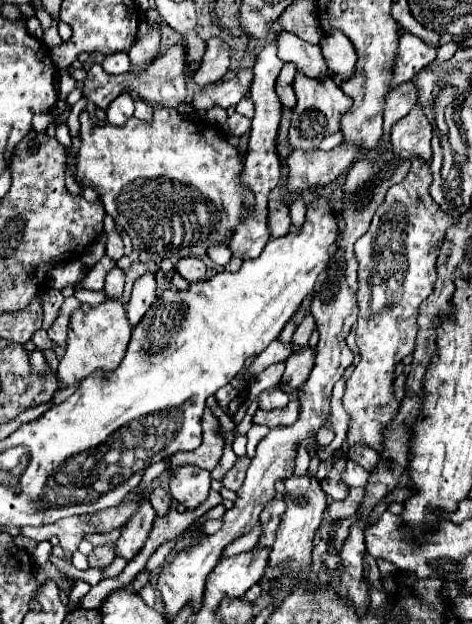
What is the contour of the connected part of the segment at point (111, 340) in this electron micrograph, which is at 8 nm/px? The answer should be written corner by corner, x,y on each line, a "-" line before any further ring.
107,299
99,307
83,305
77,313
73,313
73,323
69,323
67,351
57,367
59,379
69,387
69,385
79,385
85,377
97,371
103,373
115,371
127,351
129,337
131,337
131,325
125,317
121,301

